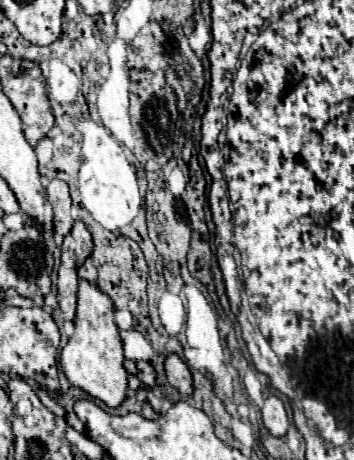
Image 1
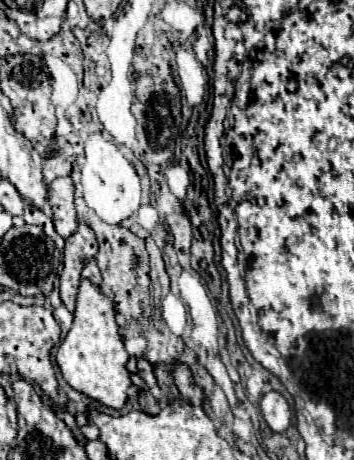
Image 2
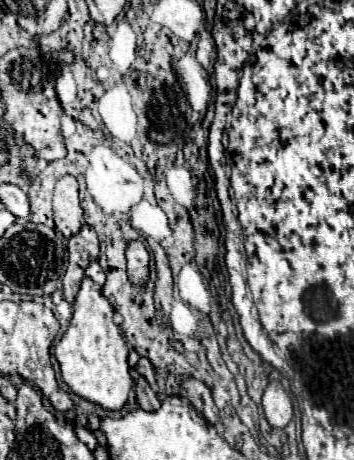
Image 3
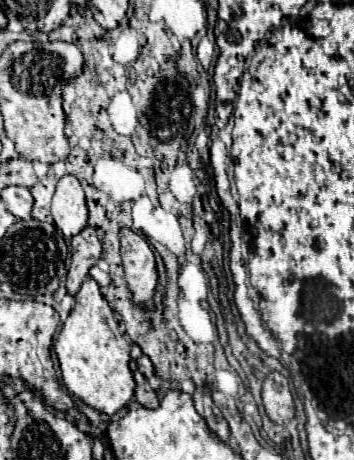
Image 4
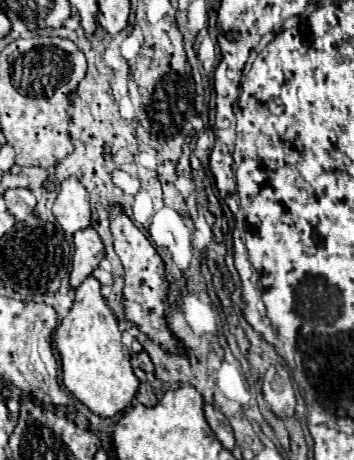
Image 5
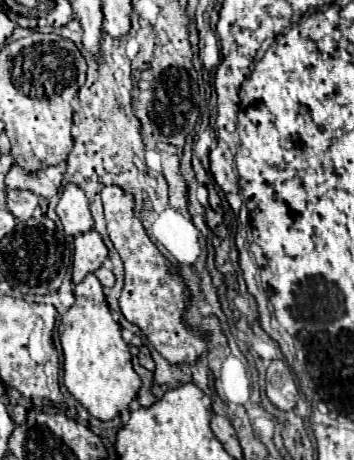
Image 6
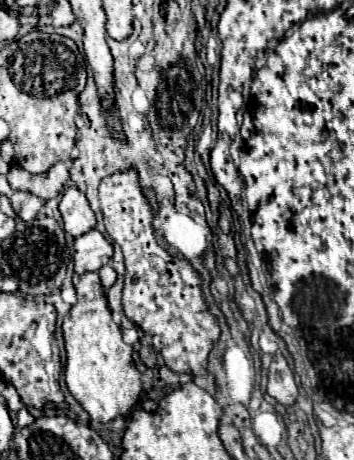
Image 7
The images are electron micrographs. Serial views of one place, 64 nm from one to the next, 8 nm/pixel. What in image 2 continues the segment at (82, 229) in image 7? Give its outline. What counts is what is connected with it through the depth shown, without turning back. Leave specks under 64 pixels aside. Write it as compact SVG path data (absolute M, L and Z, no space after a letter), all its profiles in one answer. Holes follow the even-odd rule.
M70 176L56 178L52 182L50 206L54 210L54 226L62 238L68 238L78 228L76 206L74 206L74 182Z

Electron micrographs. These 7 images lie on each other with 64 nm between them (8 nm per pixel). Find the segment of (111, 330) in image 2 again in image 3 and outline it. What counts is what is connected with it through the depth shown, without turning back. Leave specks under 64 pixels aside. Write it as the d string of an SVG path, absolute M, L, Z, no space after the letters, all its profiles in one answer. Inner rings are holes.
M84 278L74 300L72 320L62 338L56 342L54 354L62 370L62 380L74 394L106 410L120 410L128 400L134 380L128 366L130 348L120 328L114 324L112 316L114 308L102 296L100 286L94 284L90 278Z

